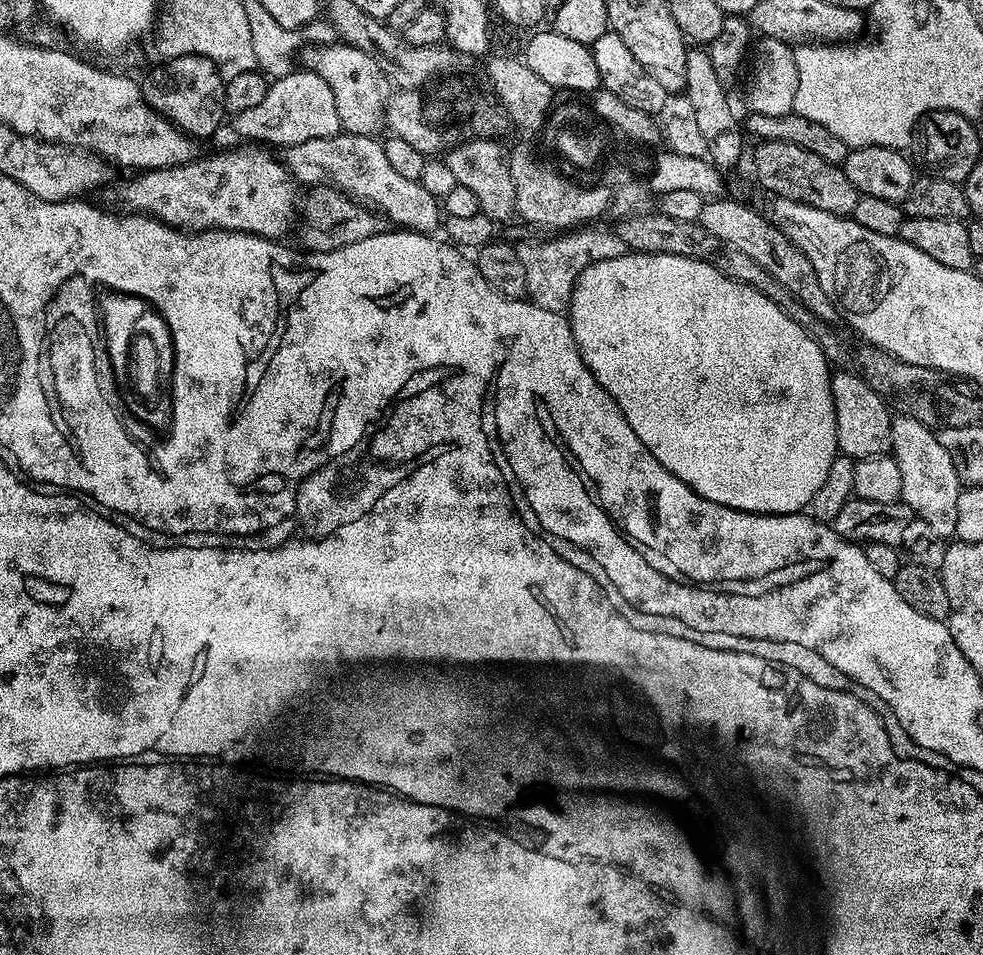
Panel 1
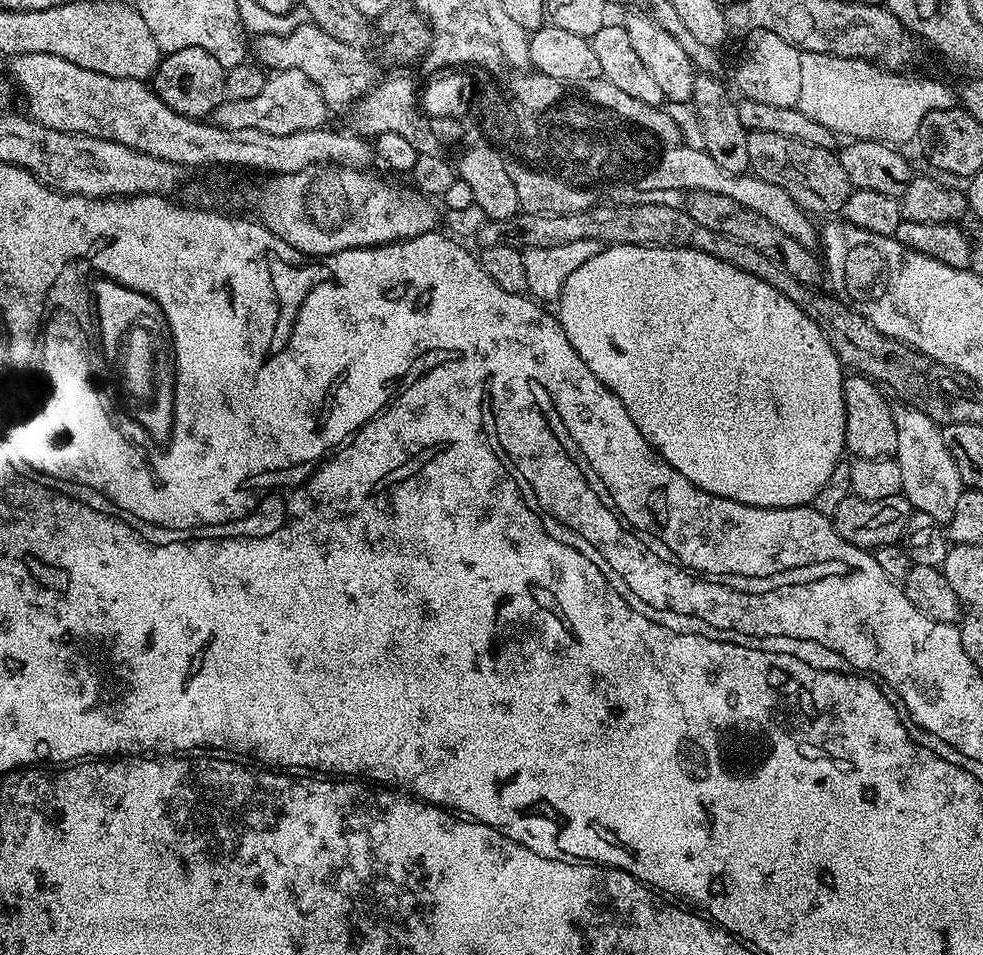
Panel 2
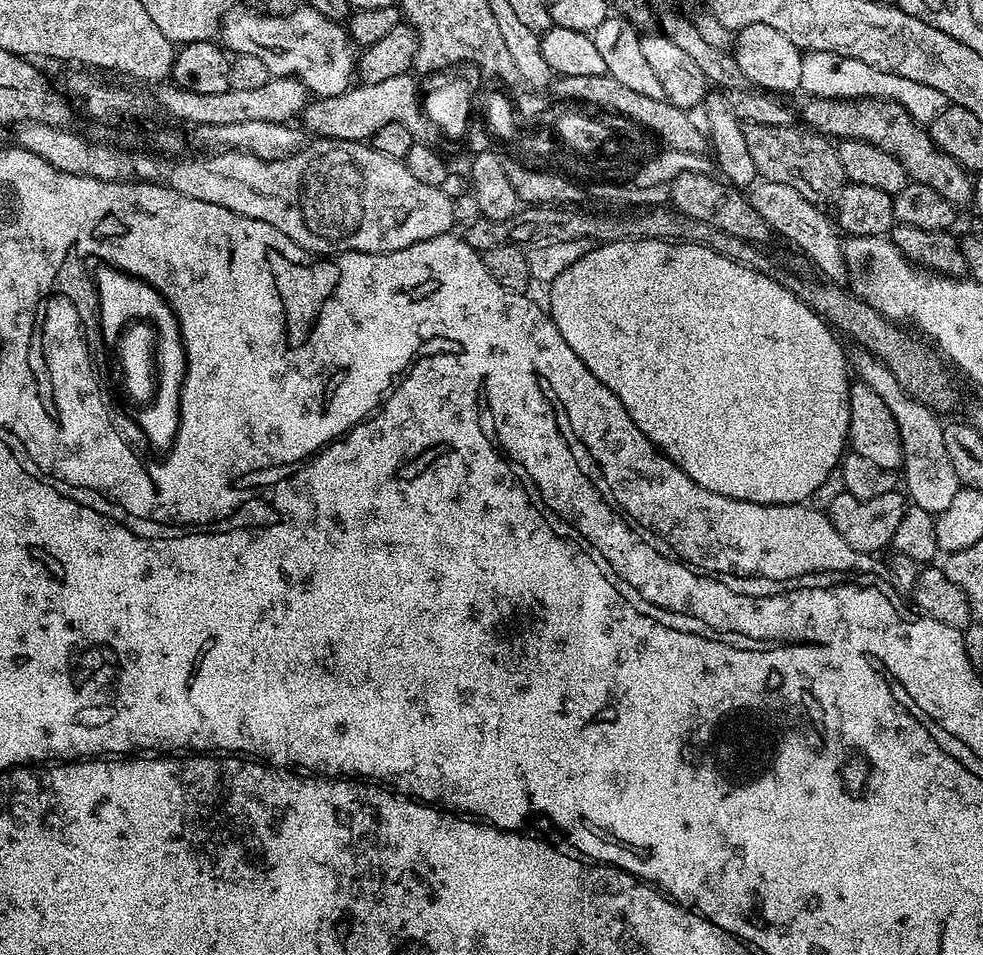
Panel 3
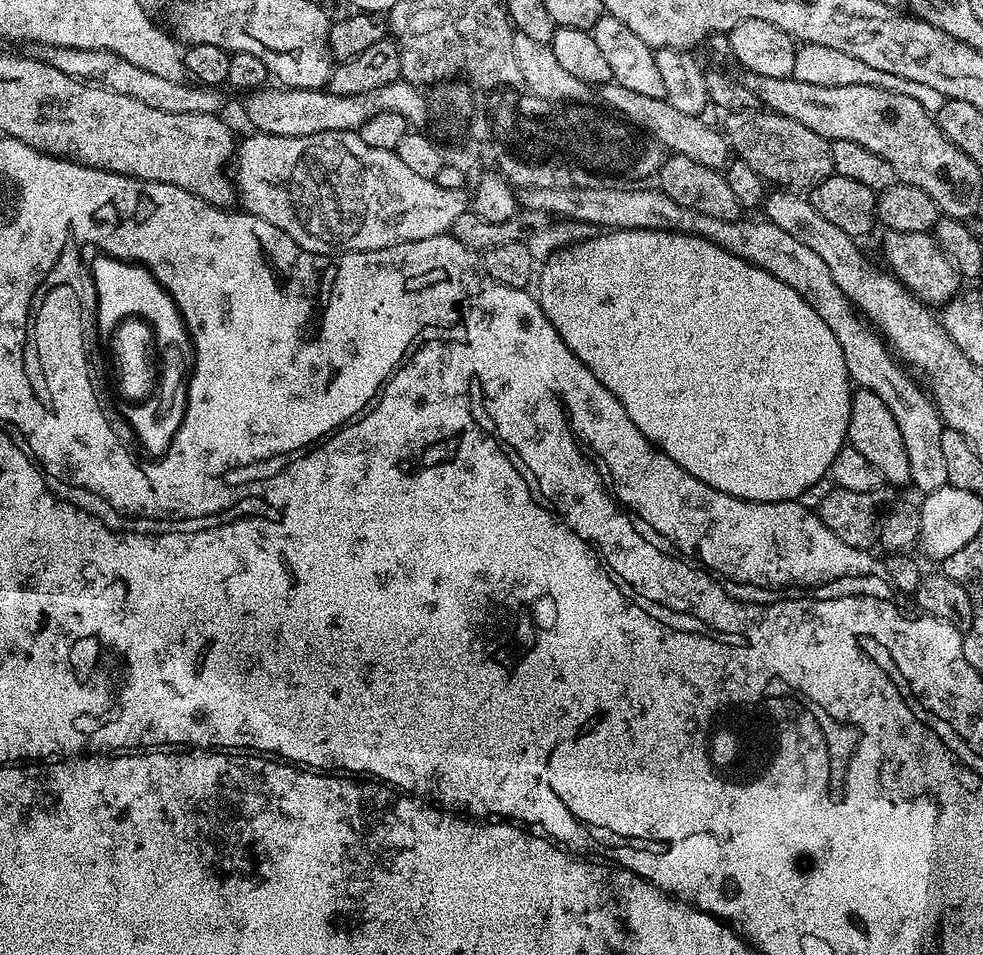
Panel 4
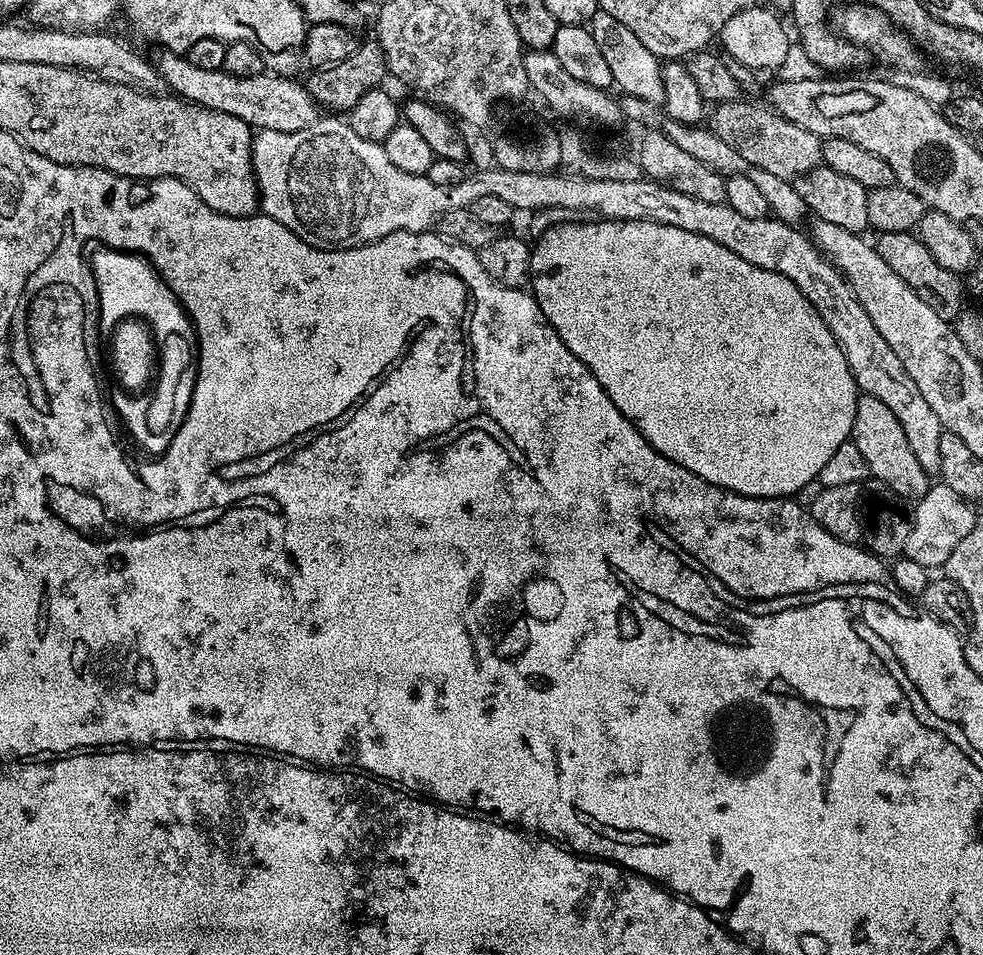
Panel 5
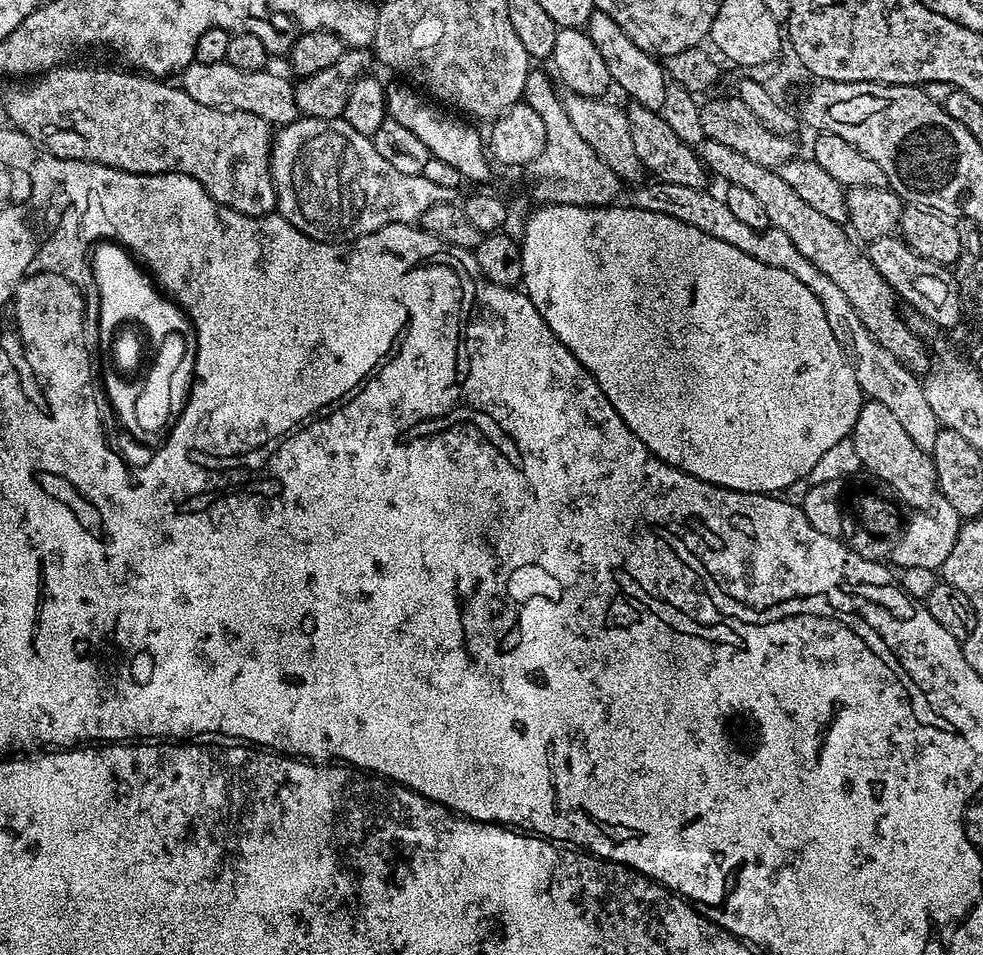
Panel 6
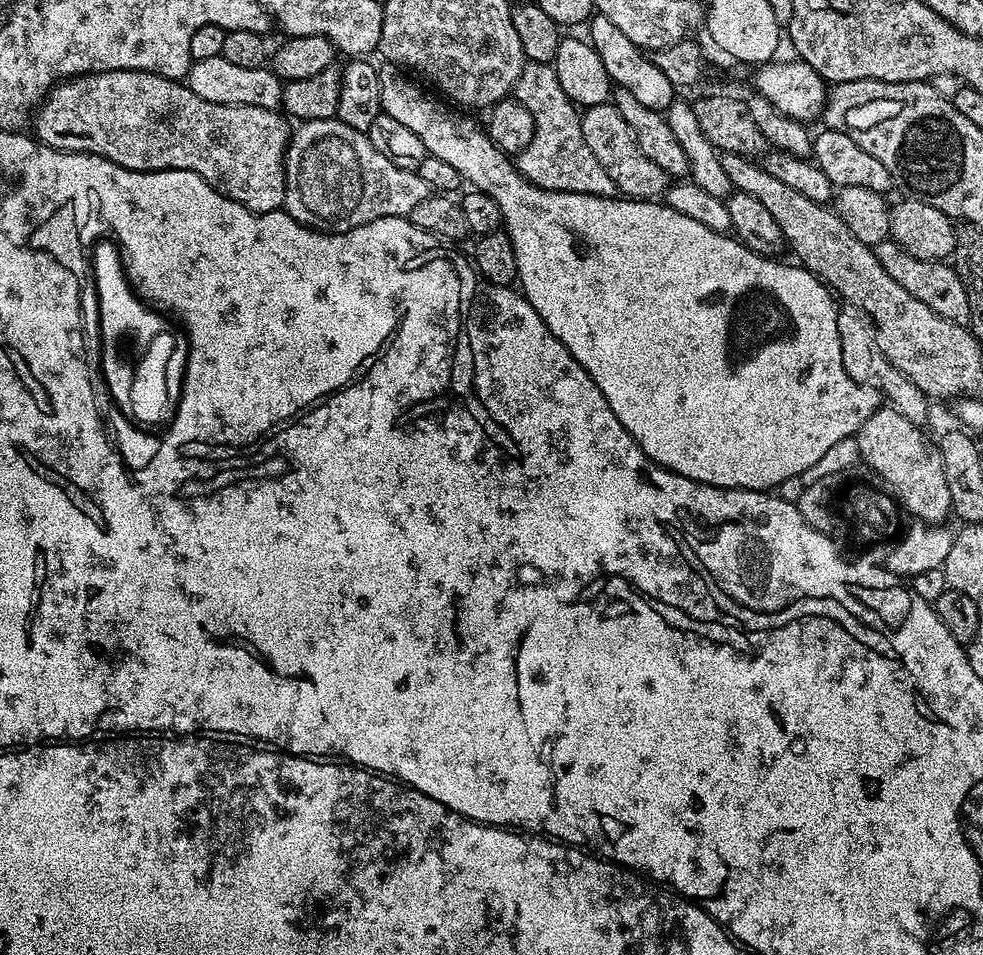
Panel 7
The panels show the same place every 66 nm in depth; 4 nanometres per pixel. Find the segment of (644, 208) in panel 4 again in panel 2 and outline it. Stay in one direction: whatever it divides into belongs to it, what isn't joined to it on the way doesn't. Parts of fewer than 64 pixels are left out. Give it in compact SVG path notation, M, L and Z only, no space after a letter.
M903 402L892 404L894 430L898 430L898 446L894 459L898 462L898 470L902 470L903 497L911 502L917 512L930 514L934 519L947 522L952 519L952 512L961 492L965 491L963 482L958 478L958 466L954 466L954 458L944 445L940 433L941 425L936 424L922 410Z

